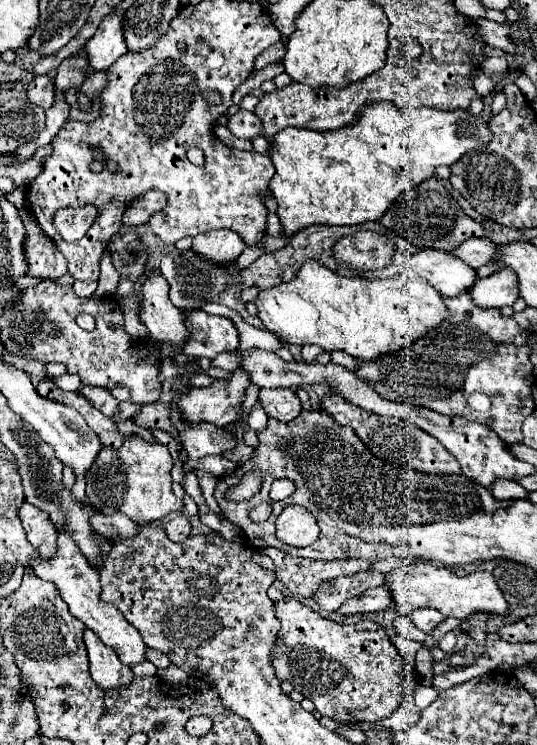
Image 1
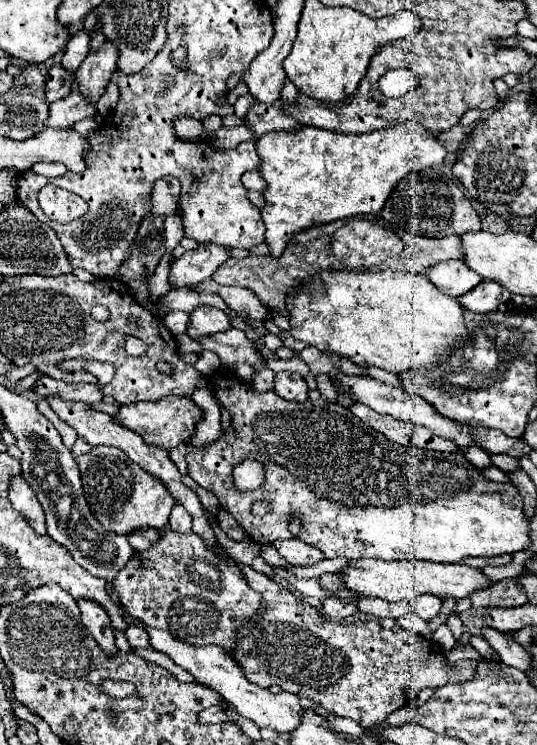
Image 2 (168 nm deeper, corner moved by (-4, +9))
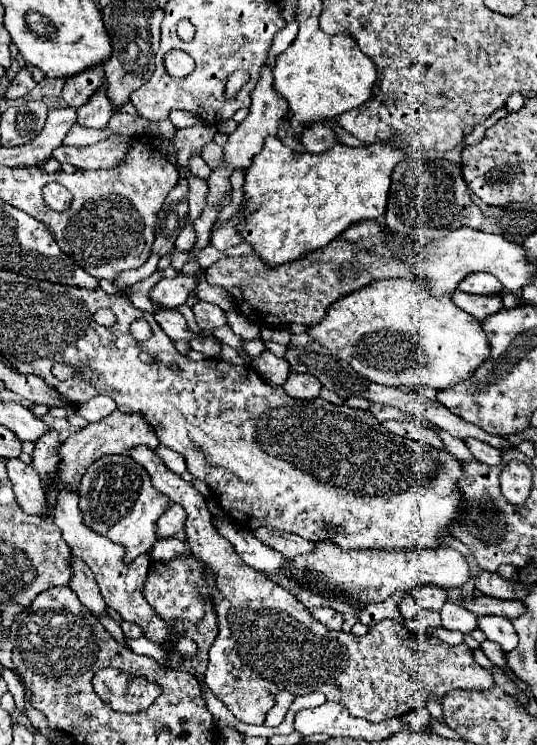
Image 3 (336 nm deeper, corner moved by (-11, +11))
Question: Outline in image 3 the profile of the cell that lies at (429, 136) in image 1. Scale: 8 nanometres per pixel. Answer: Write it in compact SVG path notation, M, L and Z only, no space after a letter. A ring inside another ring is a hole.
M267 137L263 151L253 157L253 165L245 175L243 191L249 203L249 217L247 223L239 227L239 233L253 245L255 253L259 253L267 265L283 265L303 253L325 247L349 225L363 219L379 219L385 213L391 173L399 161L405 159L407 151L395 147L393 141L355 149L339 143L327 153L295 153L279 137Z

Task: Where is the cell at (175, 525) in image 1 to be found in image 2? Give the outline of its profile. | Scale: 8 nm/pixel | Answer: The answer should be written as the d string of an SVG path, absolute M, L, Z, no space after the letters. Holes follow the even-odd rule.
M180 503L174 505L174 509L170 513L170 519L168 519L168 527L172 531L180 531L180 533L188 533L190 531L192 519L190 519L188 511L184 511L184 507L180 507Z

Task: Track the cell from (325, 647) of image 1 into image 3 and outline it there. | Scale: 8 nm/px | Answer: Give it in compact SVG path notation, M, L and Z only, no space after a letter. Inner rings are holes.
M147 445L131 449L129 457L147 469L155 489L163 491L173 503L183 505L183 509L189 515L185 523L187 543L193 555L199 561L203 561L217 577L217 587L221 591L215 595L219 635L209 649L209 667L205 673L205 683L239 721L255 725L265 723L265 715L269 713L269 699L275 697L275 693L281 689L289 689L295 695L321 691L325 693L327 701L335 701L349 707L351 715L363 717L371 723L379 723L387 717L401 717L411 709L425 707L429 697L441 699L445 693L453 689L483 691L495 685L493 675L485 667L477 665L473 651L465 643L447 645L433 635L419 639L415 631L407 629L403 623L395 619L379 621L369 629L367 635L325 629L325 625L315 621L315 617L311 617L311 611L295 595L291 595L285 587L273 583L265 573L259 573L243 563L243 559L235 553L233 545L225 537L219 537L211 521L205 497L191 483L185 483L181 475L173 473L167 465L163 465L161 457L153 449L147 449Z

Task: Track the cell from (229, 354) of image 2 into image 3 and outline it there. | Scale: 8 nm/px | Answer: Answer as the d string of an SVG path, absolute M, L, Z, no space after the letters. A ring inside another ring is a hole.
M161 309L161 311L155 311L155 321L159 321L159 325L163 327L163 331L173 339L173 341L193 341L193 339L203 339L203 335L197 335L193 333L183 315L175 309Z

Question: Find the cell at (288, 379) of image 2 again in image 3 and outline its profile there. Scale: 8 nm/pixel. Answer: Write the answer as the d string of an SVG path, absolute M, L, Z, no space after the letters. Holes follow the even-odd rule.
M291 373L287 377L287 381L283 383L283 389L287 391L287 395L291 395L295 399L315 399L315 397L319 397L321 383L319 383L319 379L315 379L311 375Z

